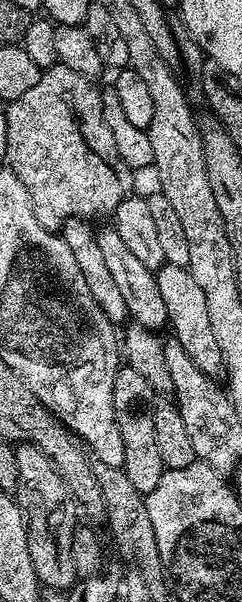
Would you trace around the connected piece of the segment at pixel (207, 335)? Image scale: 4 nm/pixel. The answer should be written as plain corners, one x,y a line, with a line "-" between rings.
164,263
161,268
155,269
158,290
162,293
162,303
166,306
168,315
167,327
172,328
171,335
186,350
186,354
194,361
194,366
202,370
202,374
216,378
223,373
222,349
214,335
210,323
210,313
206,307
206,298
198,286
194,274
190,274
188,267
174,266

